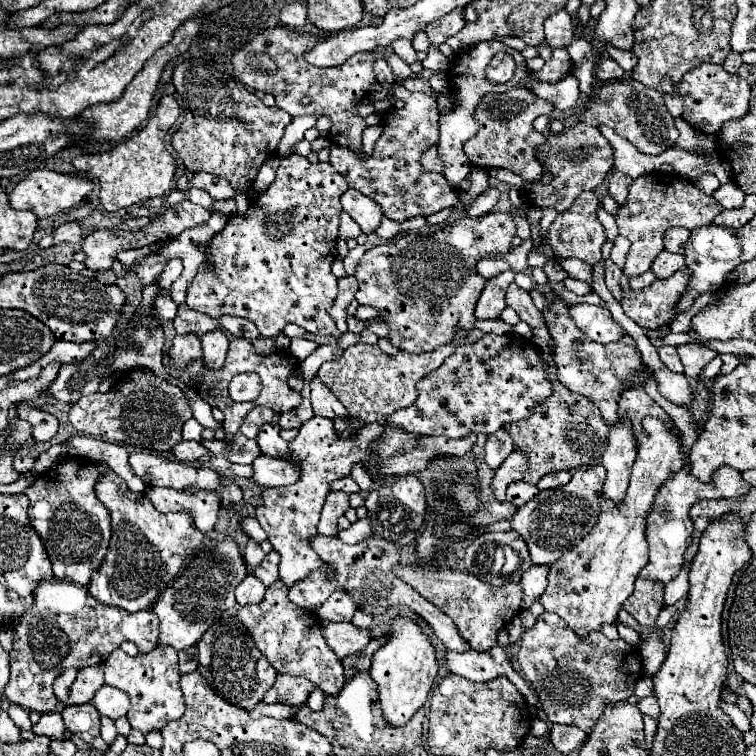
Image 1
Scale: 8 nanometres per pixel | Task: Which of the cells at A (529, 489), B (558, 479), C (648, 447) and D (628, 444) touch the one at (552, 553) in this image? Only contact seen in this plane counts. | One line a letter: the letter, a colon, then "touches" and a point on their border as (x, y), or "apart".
A: touches (529, 500)
B: touches (559, 486)
C: touches (586, 535)
D: touches (605, 477)

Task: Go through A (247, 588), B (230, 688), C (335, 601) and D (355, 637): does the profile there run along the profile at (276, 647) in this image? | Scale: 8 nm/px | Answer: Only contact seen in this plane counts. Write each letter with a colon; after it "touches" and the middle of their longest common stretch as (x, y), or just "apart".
A: touches (258, 601)
B: touches (255, 646)
C: touches (318, 616)
D: touches (327, 643)

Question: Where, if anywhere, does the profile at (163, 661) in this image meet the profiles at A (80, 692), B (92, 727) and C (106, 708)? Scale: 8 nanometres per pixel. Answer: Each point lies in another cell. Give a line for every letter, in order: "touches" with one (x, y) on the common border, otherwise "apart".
A: touches (102, 674)
B: apart
C: touches (125, 693)

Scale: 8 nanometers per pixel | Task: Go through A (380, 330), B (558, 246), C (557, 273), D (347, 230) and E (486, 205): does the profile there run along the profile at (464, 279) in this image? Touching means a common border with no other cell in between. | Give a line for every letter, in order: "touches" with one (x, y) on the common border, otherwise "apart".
A: touches (387, 324)
B: apart
C: apart
D: apart
E: touches (481, 216)

